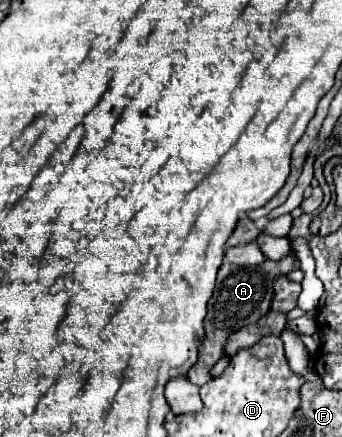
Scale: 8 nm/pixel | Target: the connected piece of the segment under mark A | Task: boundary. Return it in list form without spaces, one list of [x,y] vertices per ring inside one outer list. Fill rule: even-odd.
[[[294,253],[286,255],[280,261],[266,259],[266,263],[260,263],[254,267],[240,267],[228,261],[222,263],[218,271],[218,281],[216,281],[216,293],[208,303],[208,315],[204,319],[204,341],[198,349],[198,361],[186,375],[190,383],[204,385],[210,379],[210,369],[222,357],[222,349],[228,333],[244,327],[250,321],[260,321],[270,311],[270,301],[274,295],[274,289],[272,289],[274,279],[278,275],[288,275],[294,269],[300,269],[300,261],[296,259]]]

